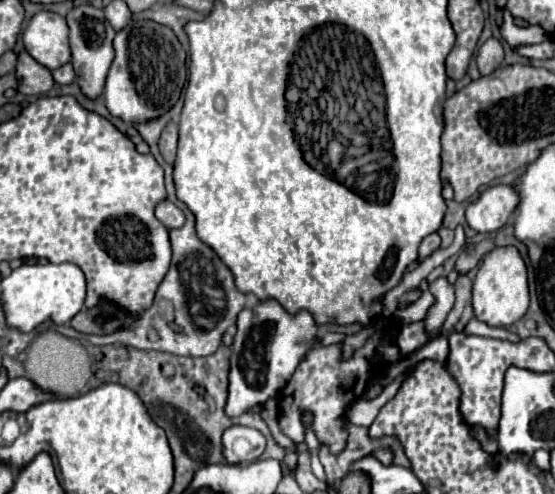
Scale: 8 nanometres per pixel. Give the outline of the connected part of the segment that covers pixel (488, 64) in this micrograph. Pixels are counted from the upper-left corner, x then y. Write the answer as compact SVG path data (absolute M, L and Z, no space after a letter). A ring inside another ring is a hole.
M488 38L476 54L480 74L492 74L492 70L496 70L500 66L502 58L504 58L504 50L502 50L500 42L496 38Z

